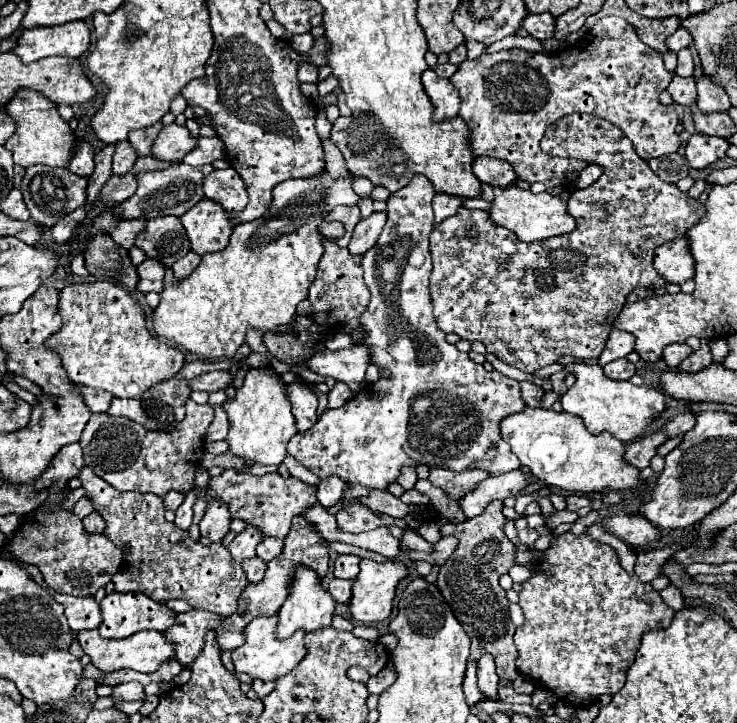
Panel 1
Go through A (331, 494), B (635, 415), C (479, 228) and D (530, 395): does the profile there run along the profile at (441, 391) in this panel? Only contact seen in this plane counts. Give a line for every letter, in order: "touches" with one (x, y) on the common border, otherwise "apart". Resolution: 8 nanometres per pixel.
A: touches (338, 476)
B: apart
C: touches (428, 282)
D: touches (520, 394)

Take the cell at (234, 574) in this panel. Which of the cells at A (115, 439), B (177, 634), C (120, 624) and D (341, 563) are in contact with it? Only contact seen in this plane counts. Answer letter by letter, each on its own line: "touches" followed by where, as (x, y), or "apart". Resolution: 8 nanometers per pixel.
A: touches (118, 489)
B: touches (208, 611)
C: touches (142, 592)
D: apart

